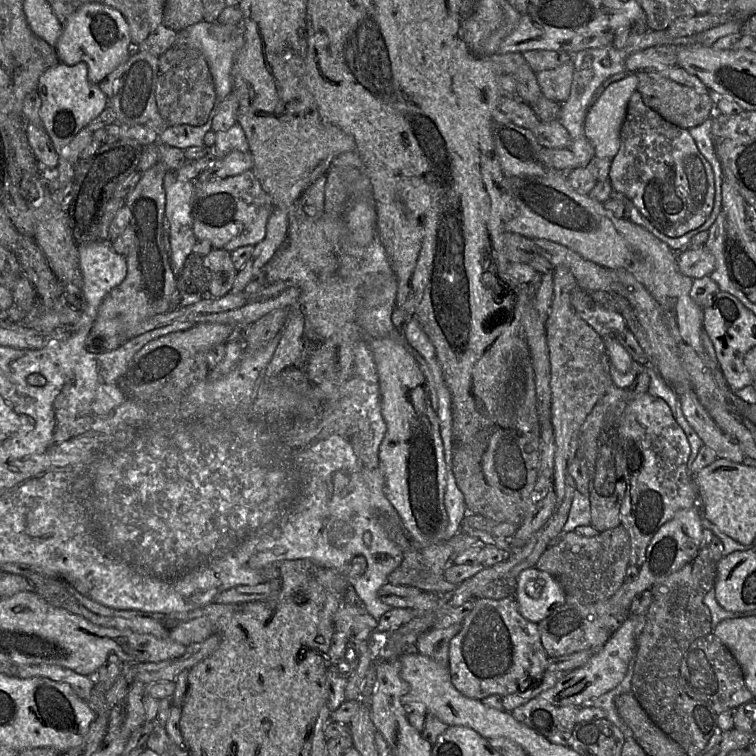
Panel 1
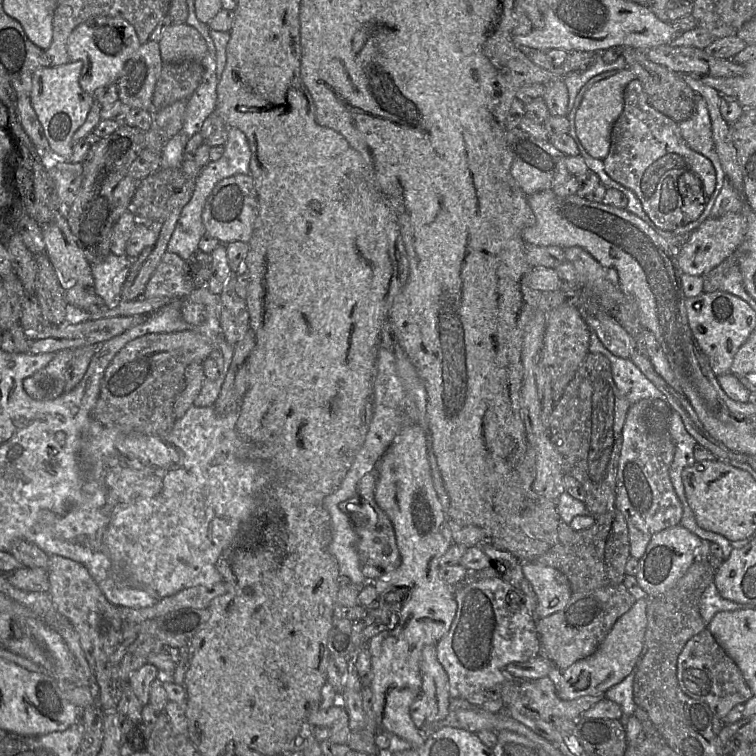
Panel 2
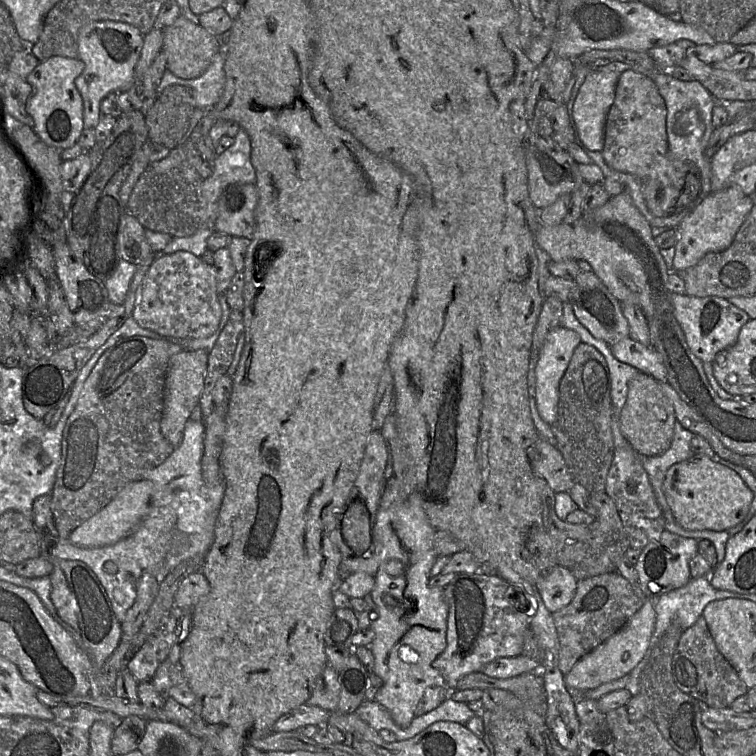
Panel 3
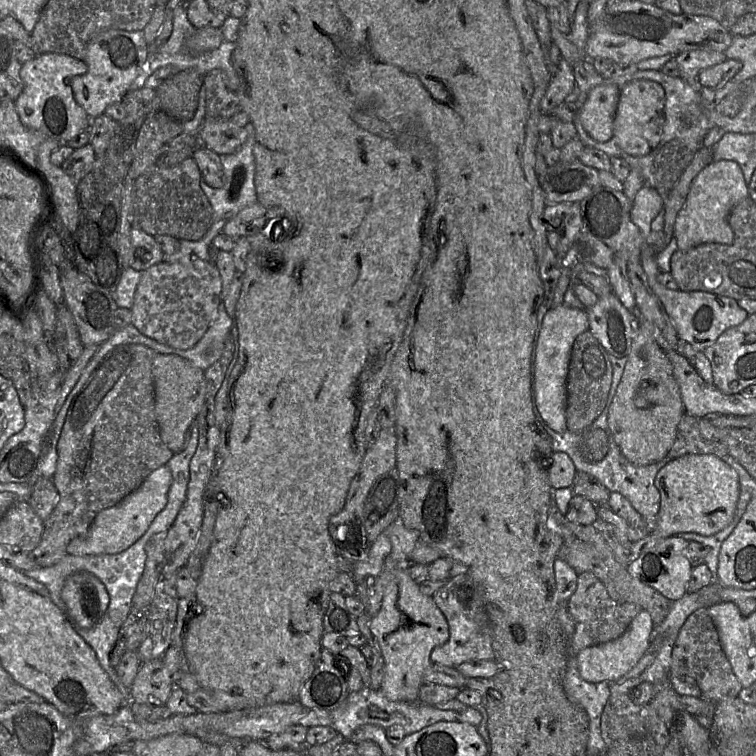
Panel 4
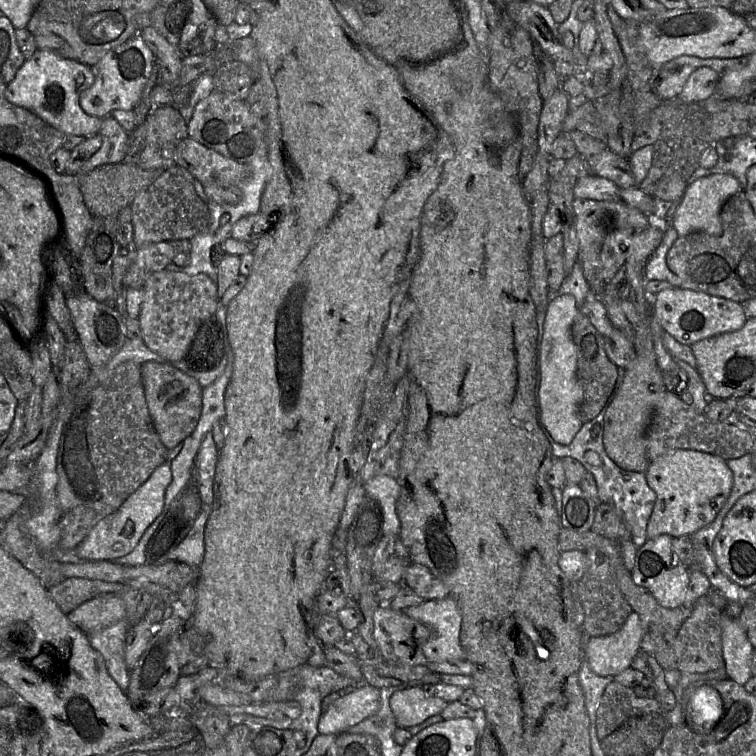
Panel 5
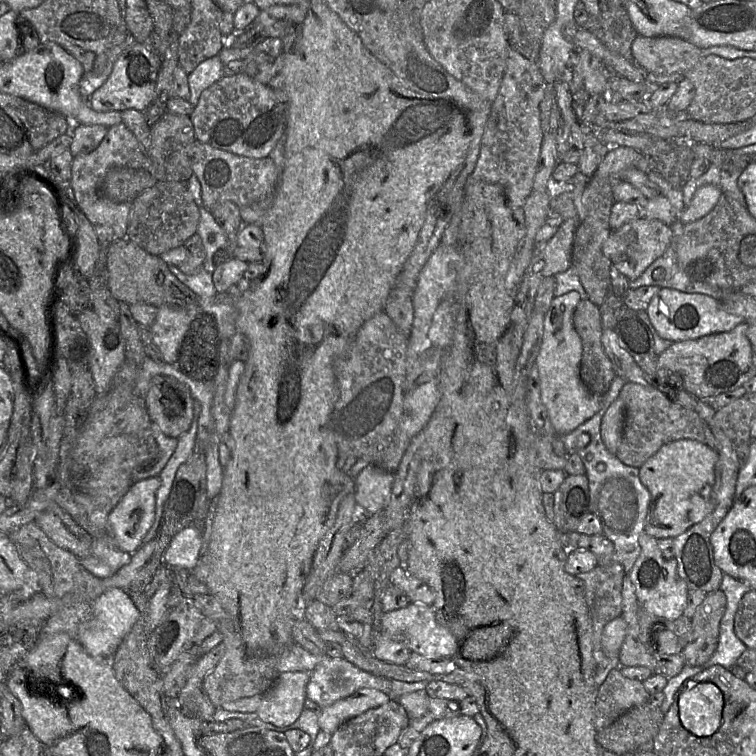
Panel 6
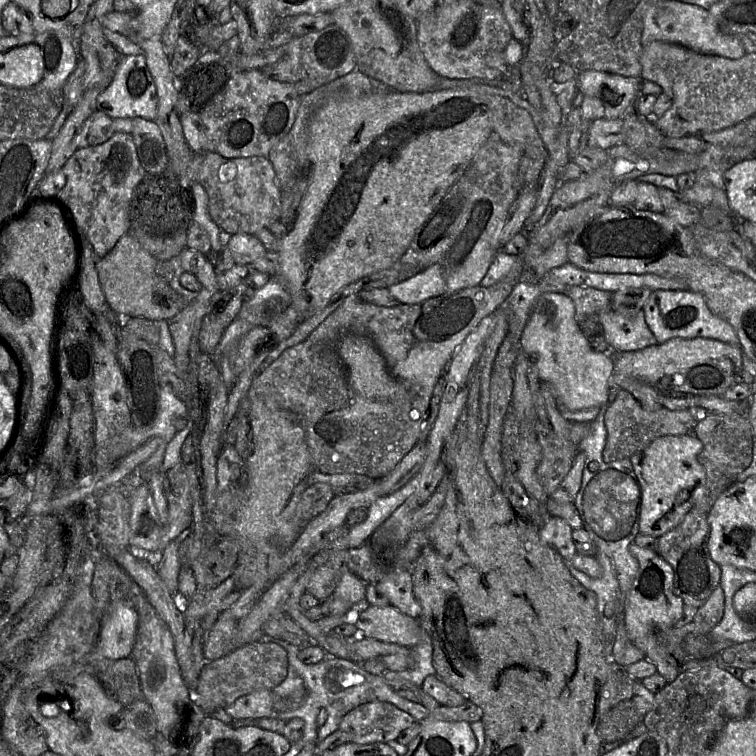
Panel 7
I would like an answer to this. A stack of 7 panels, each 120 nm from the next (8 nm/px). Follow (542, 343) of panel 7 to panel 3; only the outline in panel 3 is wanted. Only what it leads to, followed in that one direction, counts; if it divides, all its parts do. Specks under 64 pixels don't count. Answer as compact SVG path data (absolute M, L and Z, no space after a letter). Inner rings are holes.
M558 325L546 336L535 366L536 403L549 425L558 417L559 386L575 348L582 342L577 332Z

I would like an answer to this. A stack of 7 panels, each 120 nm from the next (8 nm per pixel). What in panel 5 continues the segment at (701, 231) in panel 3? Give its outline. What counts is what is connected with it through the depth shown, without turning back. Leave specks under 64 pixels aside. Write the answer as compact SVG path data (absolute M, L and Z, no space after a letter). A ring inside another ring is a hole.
M711 174L701 177L687 185L685 194L673 215L671 225L677 231L678 236L685 236L694 231L704 231L710 235L718 236L722 233L721 208L730 196L740 191L738 180L731 174Z

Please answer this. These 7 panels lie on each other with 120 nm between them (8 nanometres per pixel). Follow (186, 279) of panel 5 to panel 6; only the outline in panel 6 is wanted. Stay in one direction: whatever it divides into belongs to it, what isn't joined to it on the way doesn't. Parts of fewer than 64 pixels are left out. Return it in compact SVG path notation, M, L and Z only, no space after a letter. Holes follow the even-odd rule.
M169 306L158 308L150 332L163 362L177 362L182 341L197 313L198 311L181 311Z

